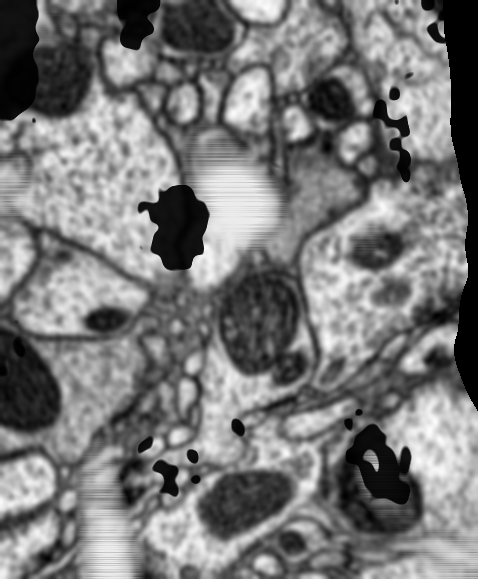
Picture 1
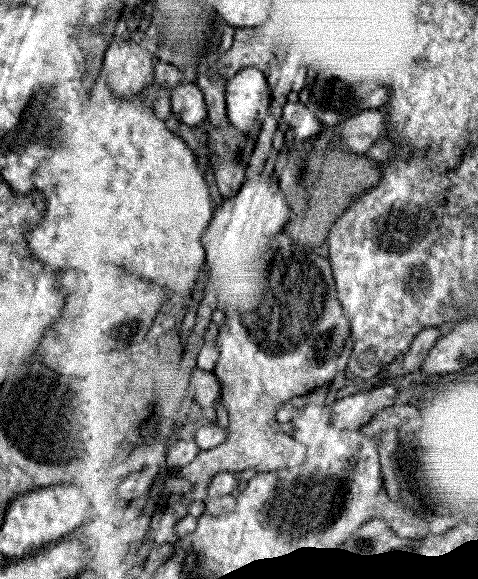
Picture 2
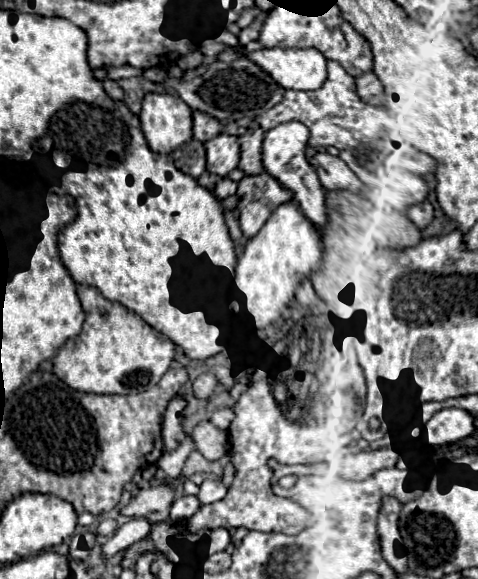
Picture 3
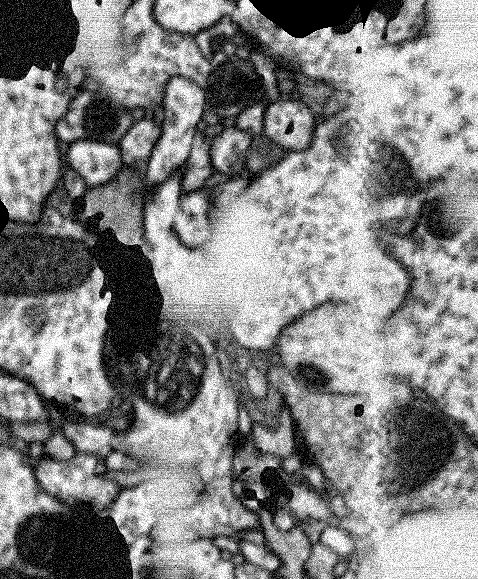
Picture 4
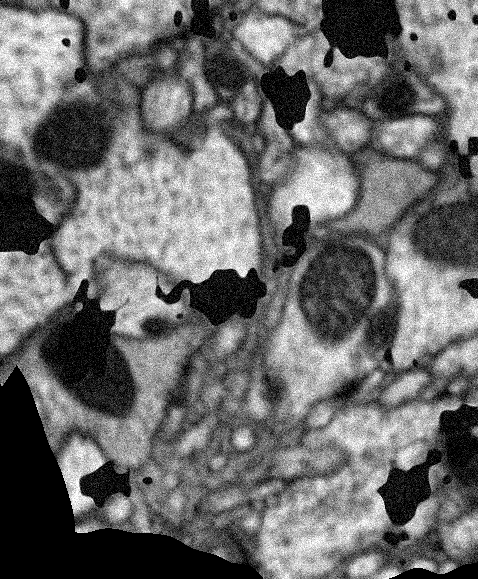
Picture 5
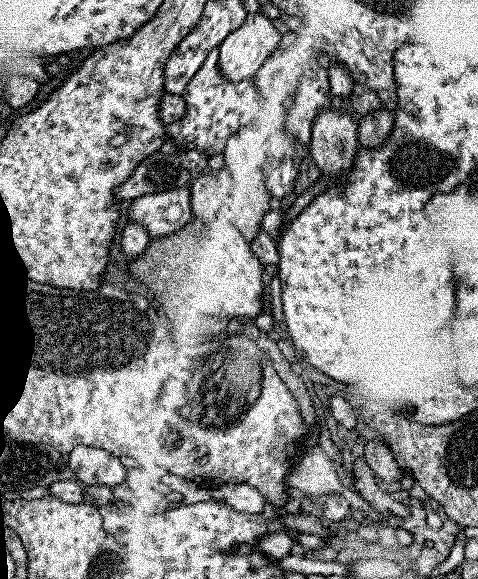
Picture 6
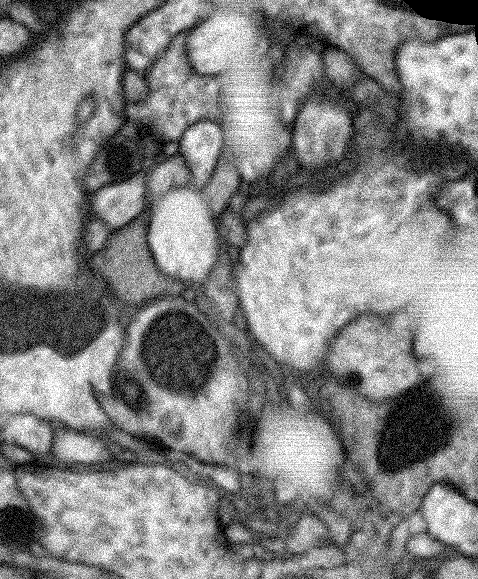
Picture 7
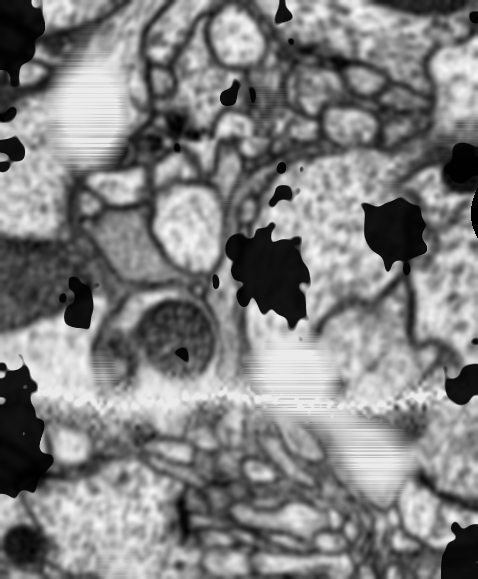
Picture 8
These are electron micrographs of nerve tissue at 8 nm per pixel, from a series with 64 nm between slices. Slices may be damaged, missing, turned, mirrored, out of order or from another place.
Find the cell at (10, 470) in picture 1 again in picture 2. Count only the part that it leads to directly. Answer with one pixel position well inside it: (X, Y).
(40, 516)

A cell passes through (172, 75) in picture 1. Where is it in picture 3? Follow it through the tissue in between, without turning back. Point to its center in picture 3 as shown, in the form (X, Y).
(206, 129)

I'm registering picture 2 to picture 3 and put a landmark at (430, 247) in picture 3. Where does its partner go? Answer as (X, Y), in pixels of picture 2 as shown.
(390, 180)

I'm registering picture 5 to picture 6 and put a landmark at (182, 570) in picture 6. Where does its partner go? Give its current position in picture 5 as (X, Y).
(380, 466)

